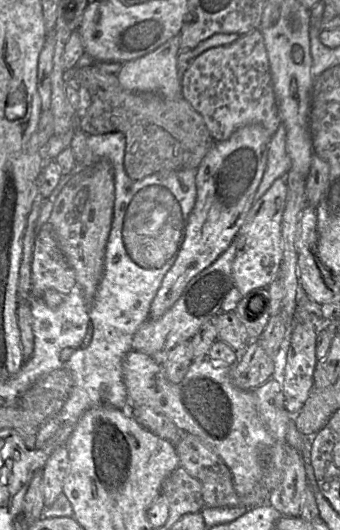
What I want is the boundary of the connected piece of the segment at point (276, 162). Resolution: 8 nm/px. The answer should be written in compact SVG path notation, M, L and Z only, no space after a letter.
M281 123L277 130L271 135L266 167L253 195L252 202L257 201L276 179L285 177L290 169L291 161L286 152L286 129Z

